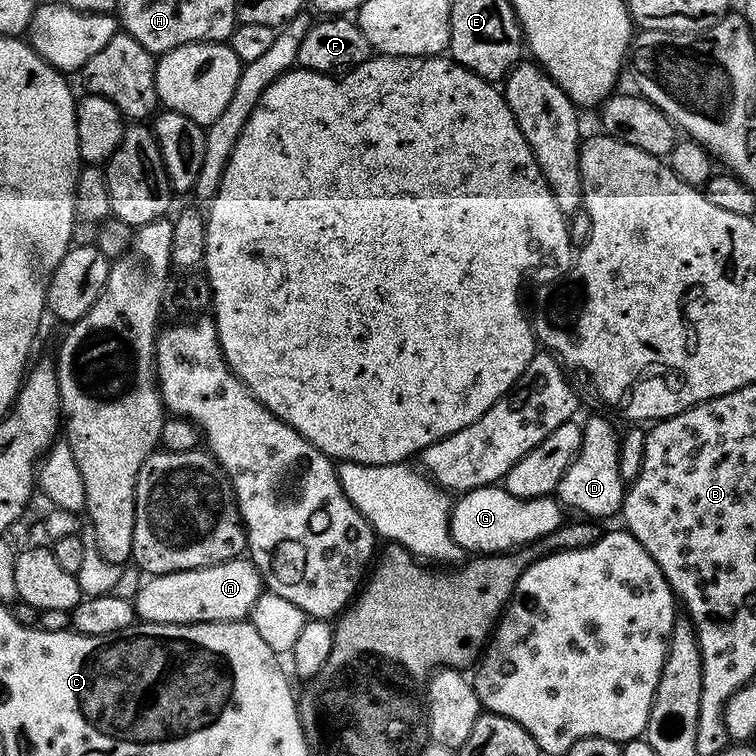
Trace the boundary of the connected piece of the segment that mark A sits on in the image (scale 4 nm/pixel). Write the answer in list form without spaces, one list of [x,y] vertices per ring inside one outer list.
[[[237,558],[214,566],[171,572],[161,576],[149,575],[148,580],[134,595],[136,614],[149,624],[201,624],[215,620],[242,620],[251,613],[254,602],[262,591],[260,571],[252,565],[251,559]]]

